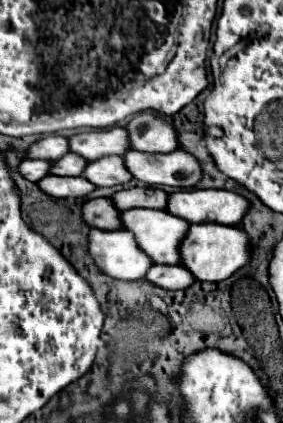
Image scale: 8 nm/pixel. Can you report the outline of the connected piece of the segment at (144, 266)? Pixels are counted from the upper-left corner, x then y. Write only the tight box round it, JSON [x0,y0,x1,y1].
[90,229,154,281]

